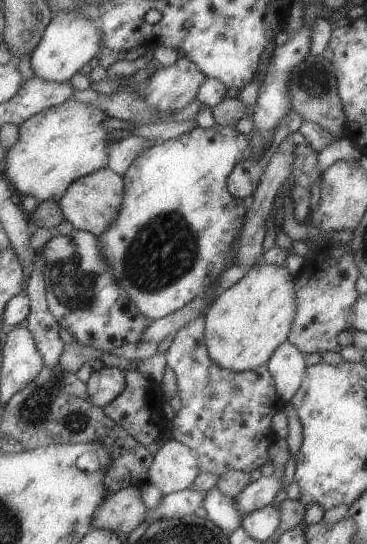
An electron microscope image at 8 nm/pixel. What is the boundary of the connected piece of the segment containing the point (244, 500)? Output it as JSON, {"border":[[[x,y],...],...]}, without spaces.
{"border":[[[273,474],[270,476],[261,476],[254,482],[249,482],[242,492],[234,498],[234,508],[242,514],[242,518],[250,512],[274,502],[276,492],[283,488],[282,478],[276,478]]]}

